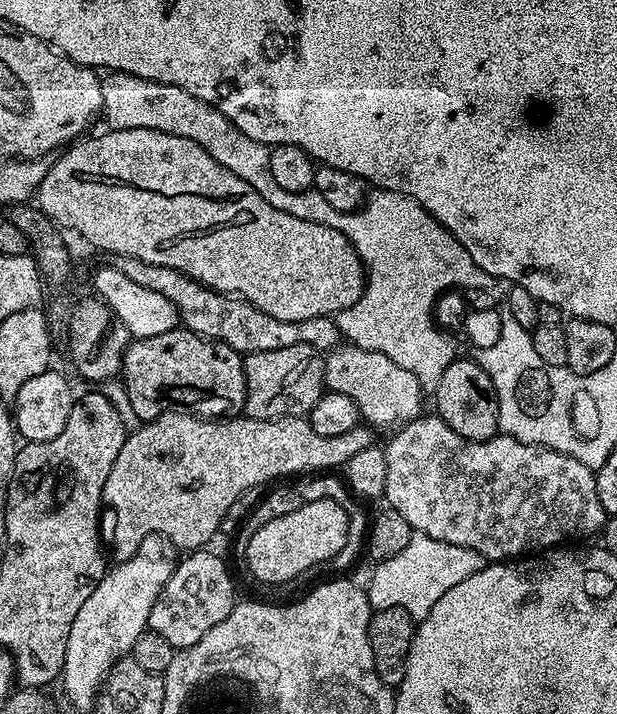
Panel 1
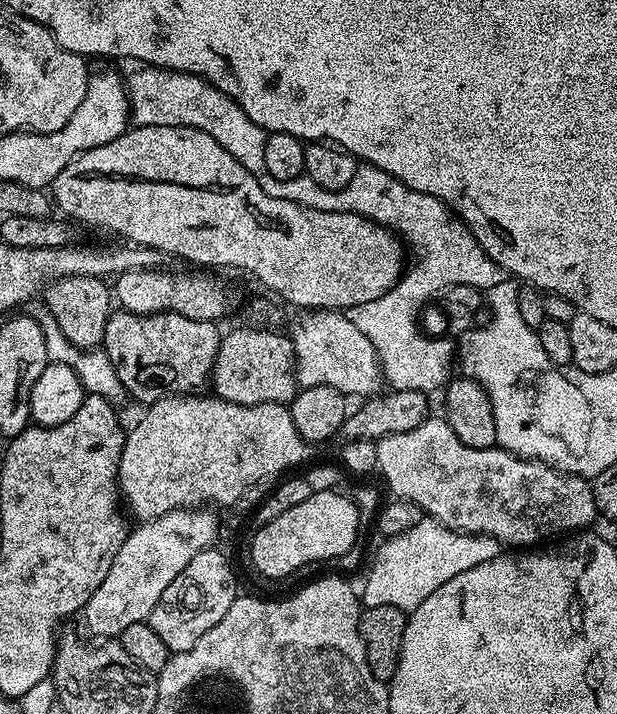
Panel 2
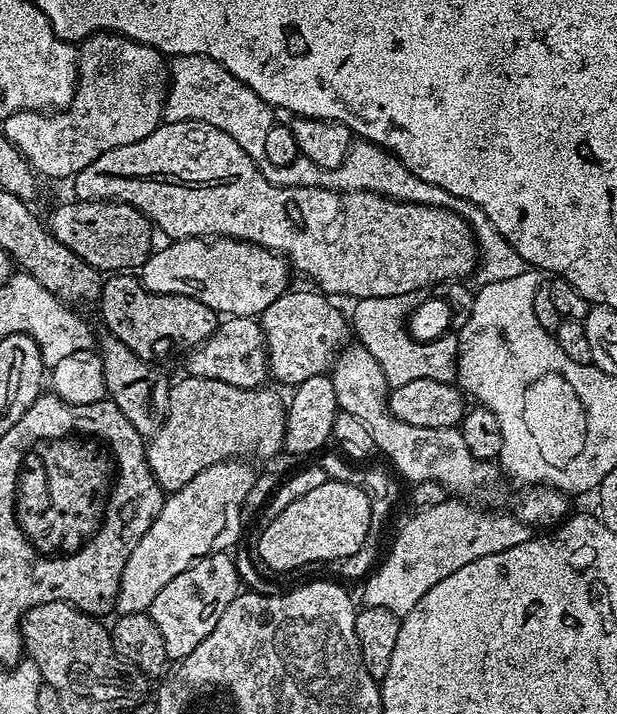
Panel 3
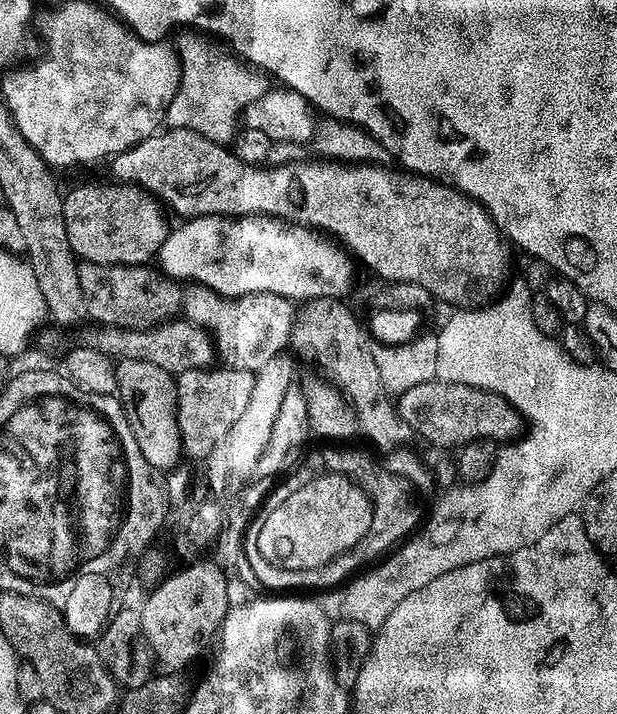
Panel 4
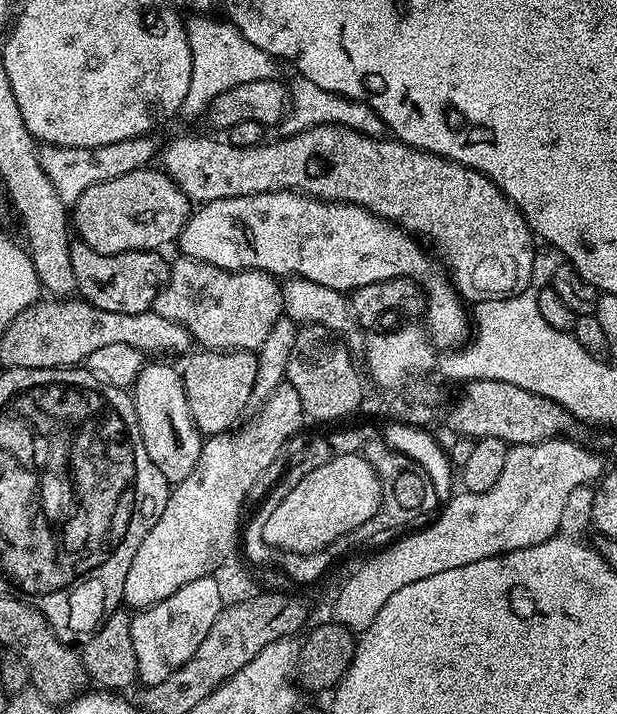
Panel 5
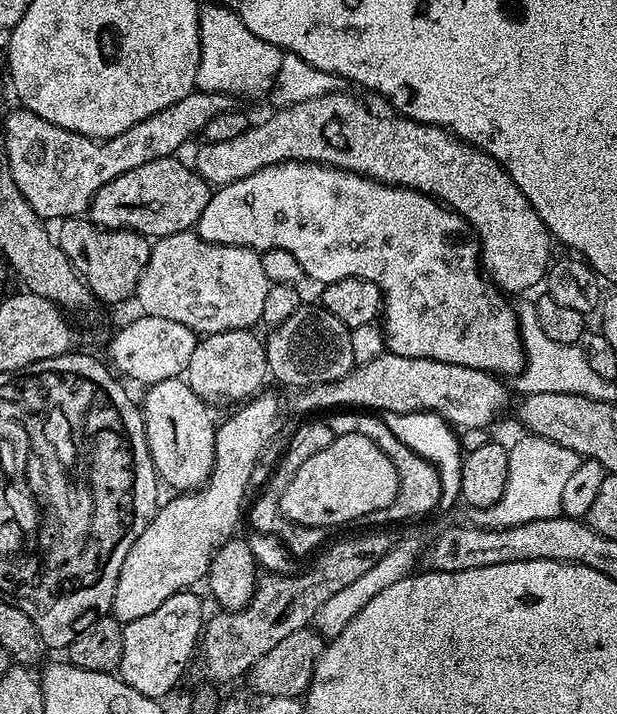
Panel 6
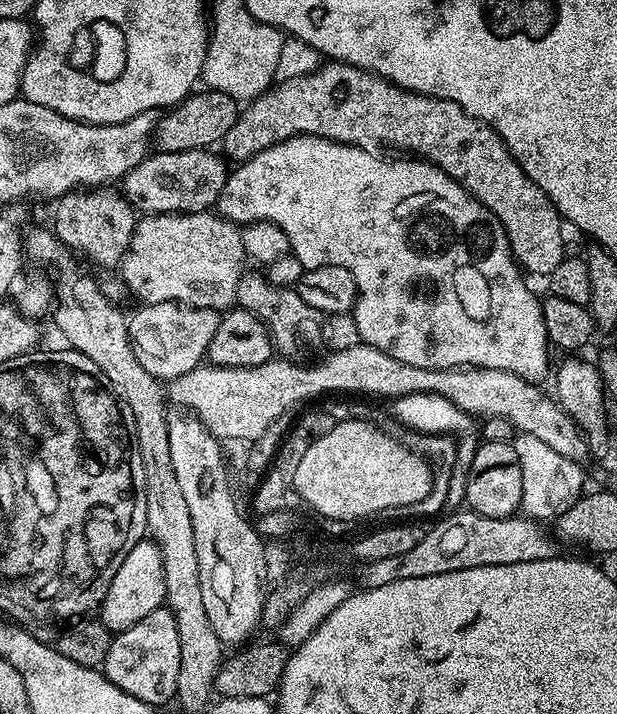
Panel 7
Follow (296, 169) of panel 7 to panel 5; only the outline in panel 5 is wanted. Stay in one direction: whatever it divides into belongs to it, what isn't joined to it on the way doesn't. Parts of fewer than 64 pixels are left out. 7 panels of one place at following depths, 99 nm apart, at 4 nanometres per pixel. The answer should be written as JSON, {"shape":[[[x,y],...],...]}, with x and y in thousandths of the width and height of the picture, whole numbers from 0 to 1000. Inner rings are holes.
{"shape":[[[420,269],[418,272],[405,272],[404,275],[381,275],[379,277],[360,277],[358,280],[340,280],[323,287],[324,291],[306,301],[301,317],[292,324],[288,332],[288,343],[300,360],[308,364],[331,364],[337,370],[345,370],[355,375],[363,375],[368,381],[387,381],[391,378],[420,378],[433,381],[449,389],[467,389],[475,384],[491,387],[493,391],[502,395],[515,395],[522,401],[535,401],[536,403],[548,403],[553,406],[569,406],[574,403],[585,403],[600,395],[613,395],[614,392],[630,392],[640,387],[655,387],[661,392],[671,392],[682,403],[687,405],[687,419],[690,430],[686,433],[684,444],[686,452],[690,455],[694,473],[713,490],[737,490],[754,480],[762,471],[762,437],[755,430],[754,422],[749,419],[744,409],[739,408],[739,399],[733,396],[731,391],[723,385],[721,377],[713,375],[699,364],[697,360],[687,354],[687,347],[679,335],[669,326],[660,325],[648,315],[635,312],[632,308],[622,308],[616,303],[609,303],[603,297],[595,297],[582,286],[559,286],[543,280],[515,280],[502,275],[494,275],[485,269]]]}

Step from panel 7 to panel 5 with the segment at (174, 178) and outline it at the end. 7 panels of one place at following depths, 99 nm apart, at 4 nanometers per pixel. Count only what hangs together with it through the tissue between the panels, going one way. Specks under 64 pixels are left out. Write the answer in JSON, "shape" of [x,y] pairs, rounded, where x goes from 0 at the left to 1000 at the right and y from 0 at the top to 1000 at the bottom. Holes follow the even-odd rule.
{"shape":[[[241,232],[217,238],[211,244],[198,244],[198,249],[178,249],[172,255],[146,261],[146,266],[136,268],[133,277],[126,277],[115,287],[113,314],[122,329],[123,325],[130,329],[125,331],[128,340],[146,345],[146,350],[159,350],[159,356],[245,353],[264,349],[264,342],[272,342],[277,336],[280,340],[301,317],[306,301],[308,282],[292,259],[258,234]]]}

